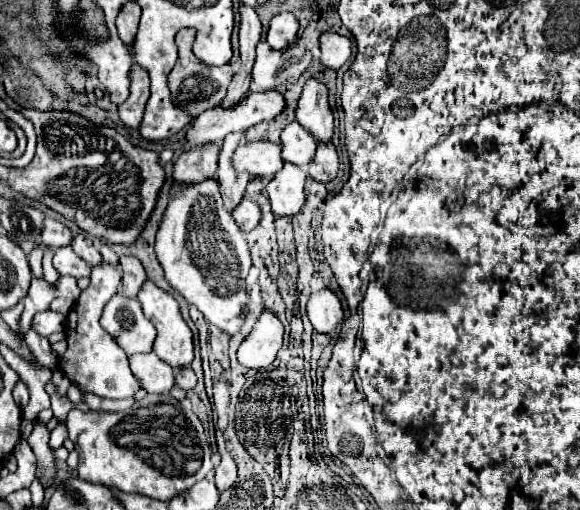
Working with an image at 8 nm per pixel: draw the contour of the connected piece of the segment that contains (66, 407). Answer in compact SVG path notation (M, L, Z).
M47 384L47 394L51 396L51 410L53 410L54 417L57 418L59 424L65 424L67 414L69 414L69 410L71 410L71 404L69 404L65 398L57 396L57 394L51 390L51 384Z

